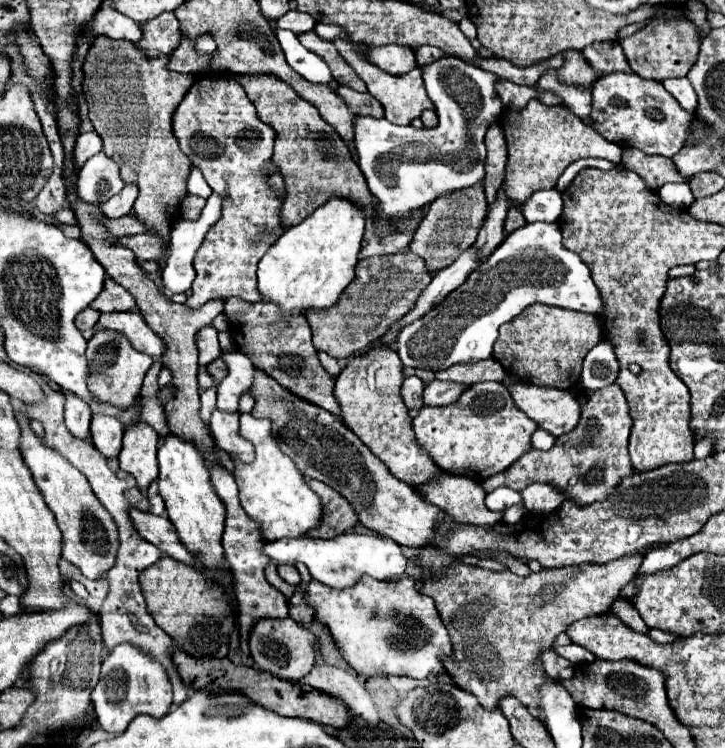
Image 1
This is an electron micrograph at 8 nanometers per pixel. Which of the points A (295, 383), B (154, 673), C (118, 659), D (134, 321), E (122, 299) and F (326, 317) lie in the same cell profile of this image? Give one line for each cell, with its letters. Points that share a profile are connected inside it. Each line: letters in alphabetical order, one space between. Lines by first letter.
A
B C
D
E
F

